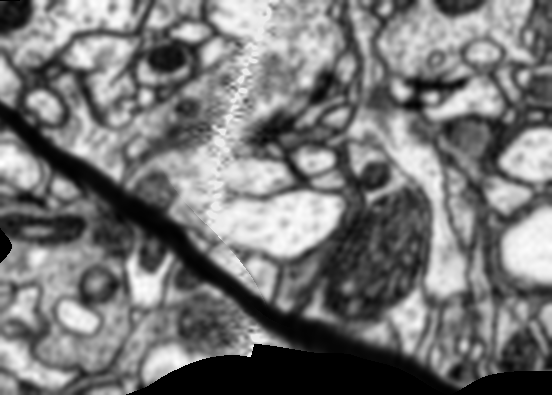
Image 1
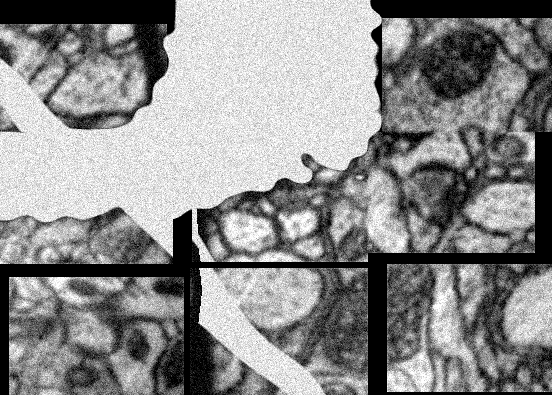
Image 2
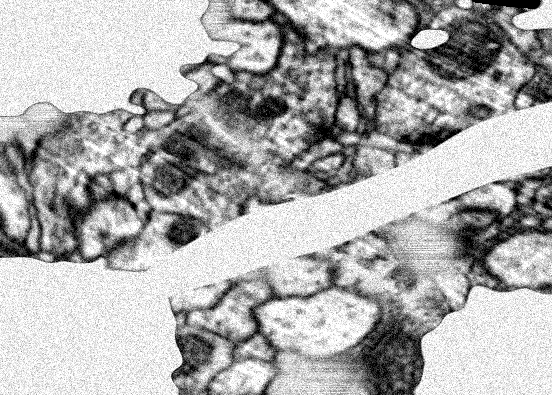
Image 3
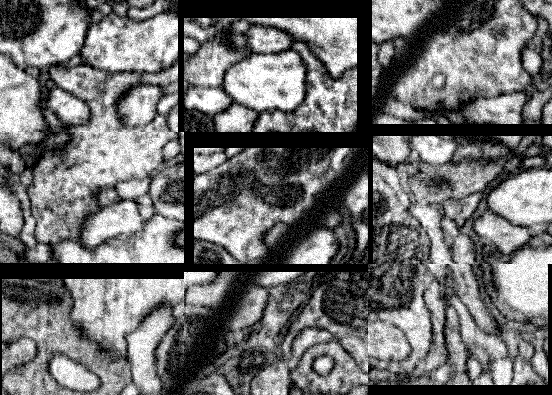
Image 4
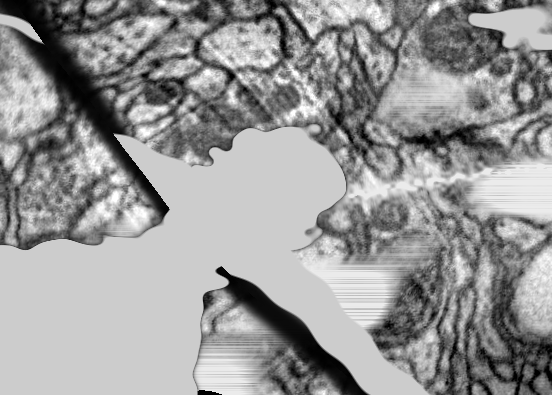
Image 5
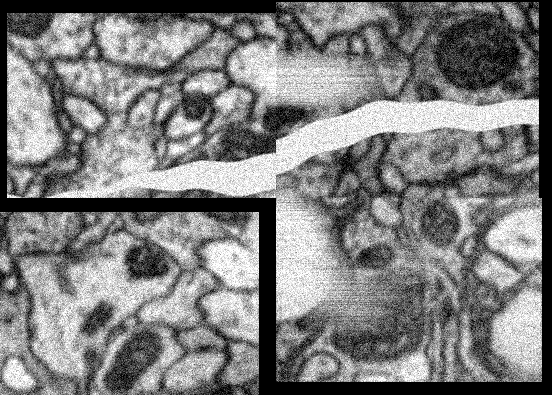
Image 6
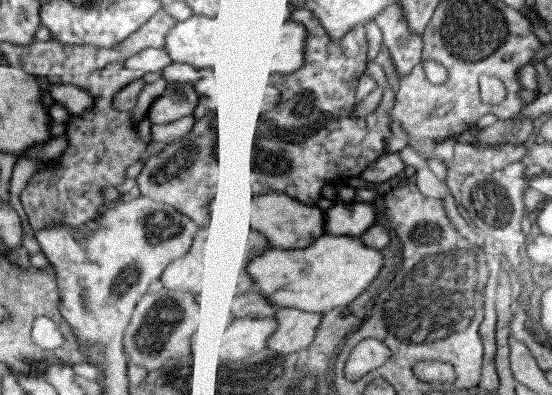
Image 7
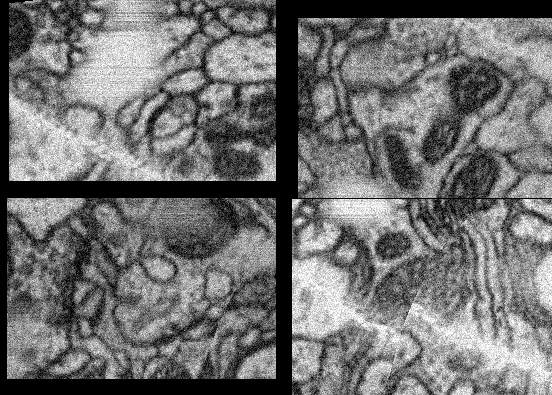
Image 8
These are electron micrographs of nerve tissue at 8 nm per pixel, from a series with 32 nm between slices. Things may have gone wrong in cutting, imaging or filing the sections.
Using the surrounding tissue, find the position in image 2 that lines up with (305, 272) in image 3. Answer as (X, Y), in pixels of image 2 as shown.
(247, 228)

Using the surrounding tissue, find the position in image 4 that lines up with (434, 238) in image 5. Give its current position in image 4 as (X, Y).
(412, 230)

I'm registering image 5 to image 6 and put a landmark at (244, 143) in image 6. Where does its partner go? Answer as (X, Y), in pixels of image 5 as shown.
(219, 118)

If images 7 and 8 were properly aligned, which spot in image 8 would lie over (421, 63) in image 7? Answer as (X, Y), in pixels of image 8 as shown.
(140, 261)

